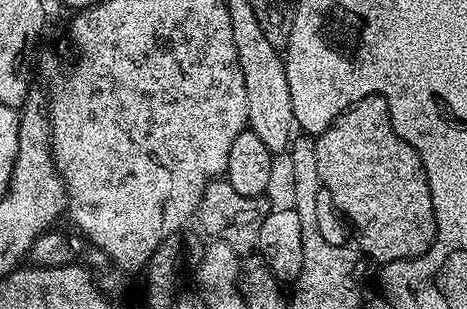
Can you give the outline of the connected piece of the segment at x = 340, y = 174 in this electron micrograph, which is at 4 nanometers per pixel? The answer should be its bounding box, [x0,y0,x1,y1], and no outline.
[314,93,438,264]

